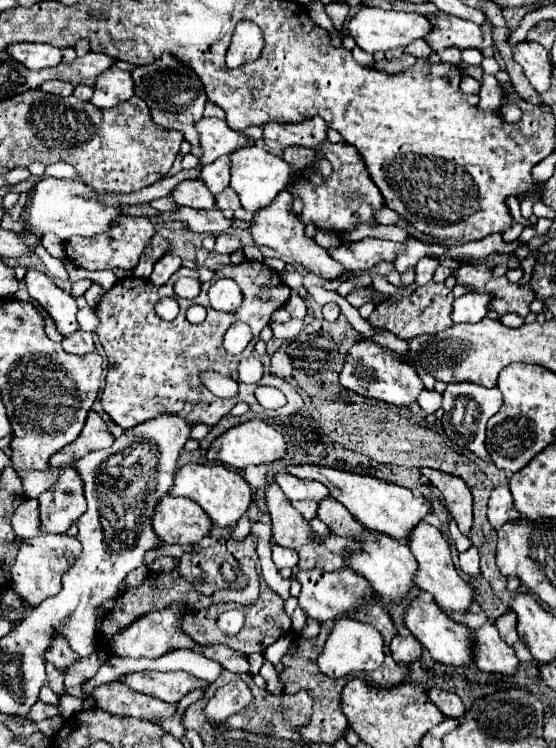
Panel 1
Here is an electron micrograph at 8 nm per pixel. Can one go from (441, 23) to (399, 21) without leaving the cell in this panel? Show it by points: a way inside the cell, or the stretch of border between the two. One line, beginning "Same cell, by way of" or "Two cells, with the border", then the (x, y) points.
Two cells, with the border (424, 39), (426, 37), (426, 34), (429, 34), (431, 30), (430, 21), (425, 17), (425, 15)

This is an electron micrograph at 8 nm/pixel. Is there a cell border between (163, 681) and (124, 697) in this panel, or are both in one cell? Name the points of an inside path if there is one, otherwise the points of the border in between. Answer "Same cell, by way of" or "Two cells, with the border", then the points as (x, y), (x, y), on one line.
Two cells, with the border (123, 682), (127, 687), (136, 692), (153, 696), (155, 699), (158, 698), (158, 700), (168, 704), (176, 703)

